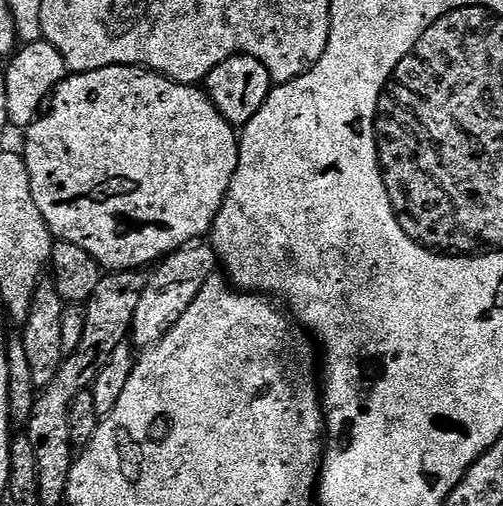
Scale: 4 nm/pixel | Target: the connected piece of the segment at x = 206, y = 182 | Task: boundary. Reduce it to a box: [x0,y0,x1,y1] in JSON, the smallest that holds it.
[22,66,240,272]

